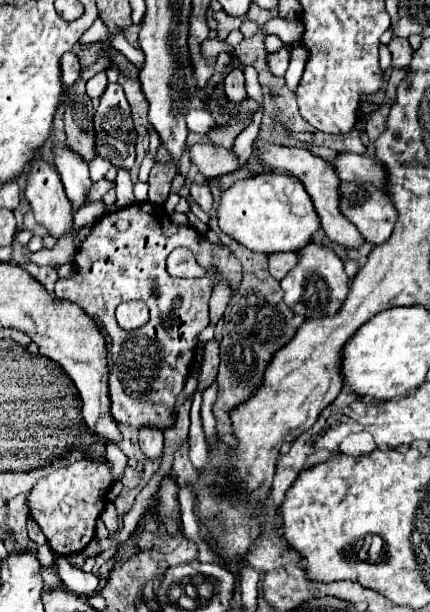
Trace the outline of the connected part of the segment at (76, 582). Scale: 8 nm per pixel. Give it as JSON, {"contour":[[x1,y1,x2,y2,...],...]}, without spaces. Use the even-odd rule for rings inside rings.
{"contour":[[59,556,59,558,55,560,55,568,59,570,59,576,61,576,61,580,65,582,67,590,71,590,71,592,75,592,75,594,79,594,79,596,83,596,83,594,85,594,85,596,93,596,93,594,95,594,97,584,99,584,99,580,97,580,95,574,83,572,83,570,79,570,79,568,73,568,63,556]]}

